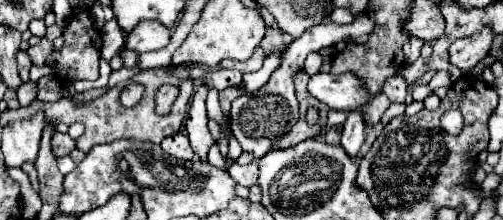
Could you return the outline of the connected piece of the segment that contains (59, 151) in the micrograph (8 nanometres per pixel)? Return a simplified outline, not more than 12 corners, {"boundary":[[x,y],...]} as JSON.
{"boundary":[[54,132],[52,150],[54,154],[68,156],[76,148],[68,134]]}

